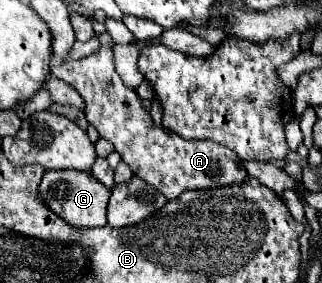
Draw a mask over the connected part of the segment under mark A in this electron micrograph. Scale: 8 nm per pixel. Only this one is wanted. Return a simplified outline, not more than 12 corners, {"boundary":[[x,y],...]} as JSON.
{"boundary":[[101,45],[51,75],[133,175],[169,201],[247,177],[213,141],[153,125]]}

